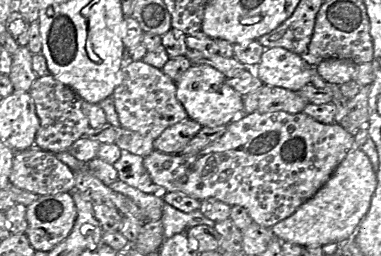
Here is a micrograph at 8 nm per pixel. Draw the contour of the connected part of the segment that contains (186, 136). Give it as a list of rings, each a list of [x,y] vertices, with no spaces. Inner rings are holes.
[[[186,118],[165,129],[154,141],[154,150],[166,154],[180,154],[201,128],[198,122]]]

